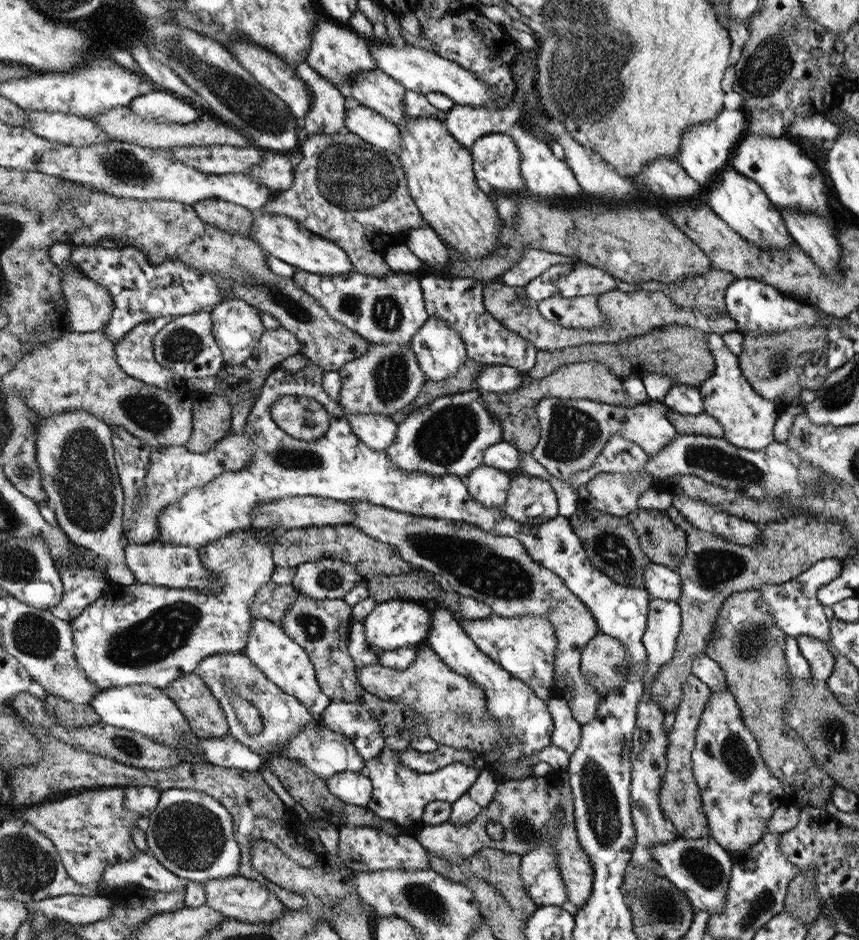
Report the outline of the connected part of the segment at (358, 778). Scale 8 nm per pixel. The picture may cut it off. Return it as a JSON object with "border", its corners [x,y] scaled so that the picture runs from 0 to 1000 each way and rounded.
{"border":[[[428,818],[421,820],[400,820],[381,830],[383,841],[403,855],[426,859],[433,851],[433,831],[428,828]]]}

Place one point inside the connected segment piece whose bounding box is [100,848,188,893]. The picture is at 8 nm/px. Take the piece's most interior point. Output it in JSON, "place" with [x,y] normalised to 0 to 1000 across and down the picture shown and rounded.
{"place":[166,924]}

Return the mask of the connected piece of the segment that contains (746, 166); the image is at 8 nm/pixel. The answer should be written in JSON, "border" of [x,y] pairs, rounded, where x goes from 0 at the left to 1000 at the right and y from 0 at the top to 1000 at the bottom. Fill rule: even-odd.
{"border":[[[871,138],[871,145],[861,150],[856,166],[852,166],[851,177],[859,180],[865,187],[882,194],[905,222],[930,221],[930,223],[942,223],[962,230],[964,228],[964,206],[962,206],[959,185],[943,168],[938,168],[931,162],[927,153],[917,151],[917,148],[916,143],[912,146],[894,144],[885,146],[885,143]]]}

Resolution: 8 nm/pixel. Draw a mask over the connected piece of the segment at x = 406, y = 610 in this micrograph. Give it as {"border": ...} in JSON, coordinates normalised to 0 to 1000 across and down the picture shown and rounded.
{"border":[[[469,637],[452,638],[440,641],[421,664],[425,669],[426,685],[432,685],[441,693],[454,693],[485,687],[491,681],[496,683],[496,677],[499,677],[502,671],[502,652],[491,645],[490,640]]]}

